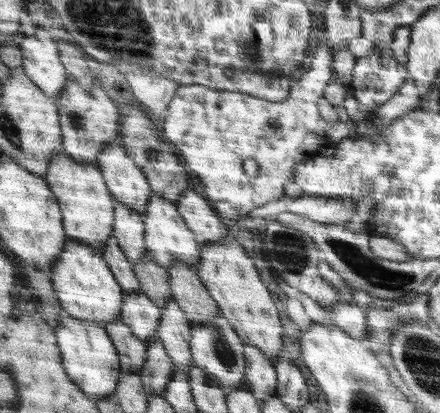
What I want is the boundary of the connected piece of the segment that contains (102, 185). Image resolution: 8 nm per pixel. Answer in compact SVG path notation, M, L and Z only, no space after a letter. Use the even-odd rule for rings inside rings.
M60 150L54 154L47 179L61 201L65 228L70 239L80 239L82 243L90 244L103 253L109 239L115 235L117 199L101 167L83 164L66 150Z

